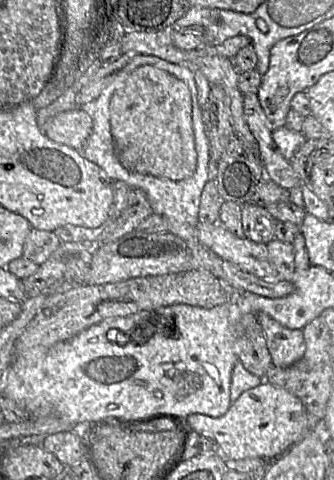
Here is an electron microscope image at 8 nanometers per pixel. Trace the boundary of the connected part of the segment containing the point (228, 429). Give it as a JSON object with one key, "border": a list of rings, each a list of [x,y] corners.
{"border":[[[264,380],[261,385],[242,393],[225,415],[213,418],[202,414],[191,414],[185,420],[199,435],[215,439],[219,455],[225,464],[227,460],[256,457],[274,460],[311,431],[306,409],[301,400],[289,391]]]}

